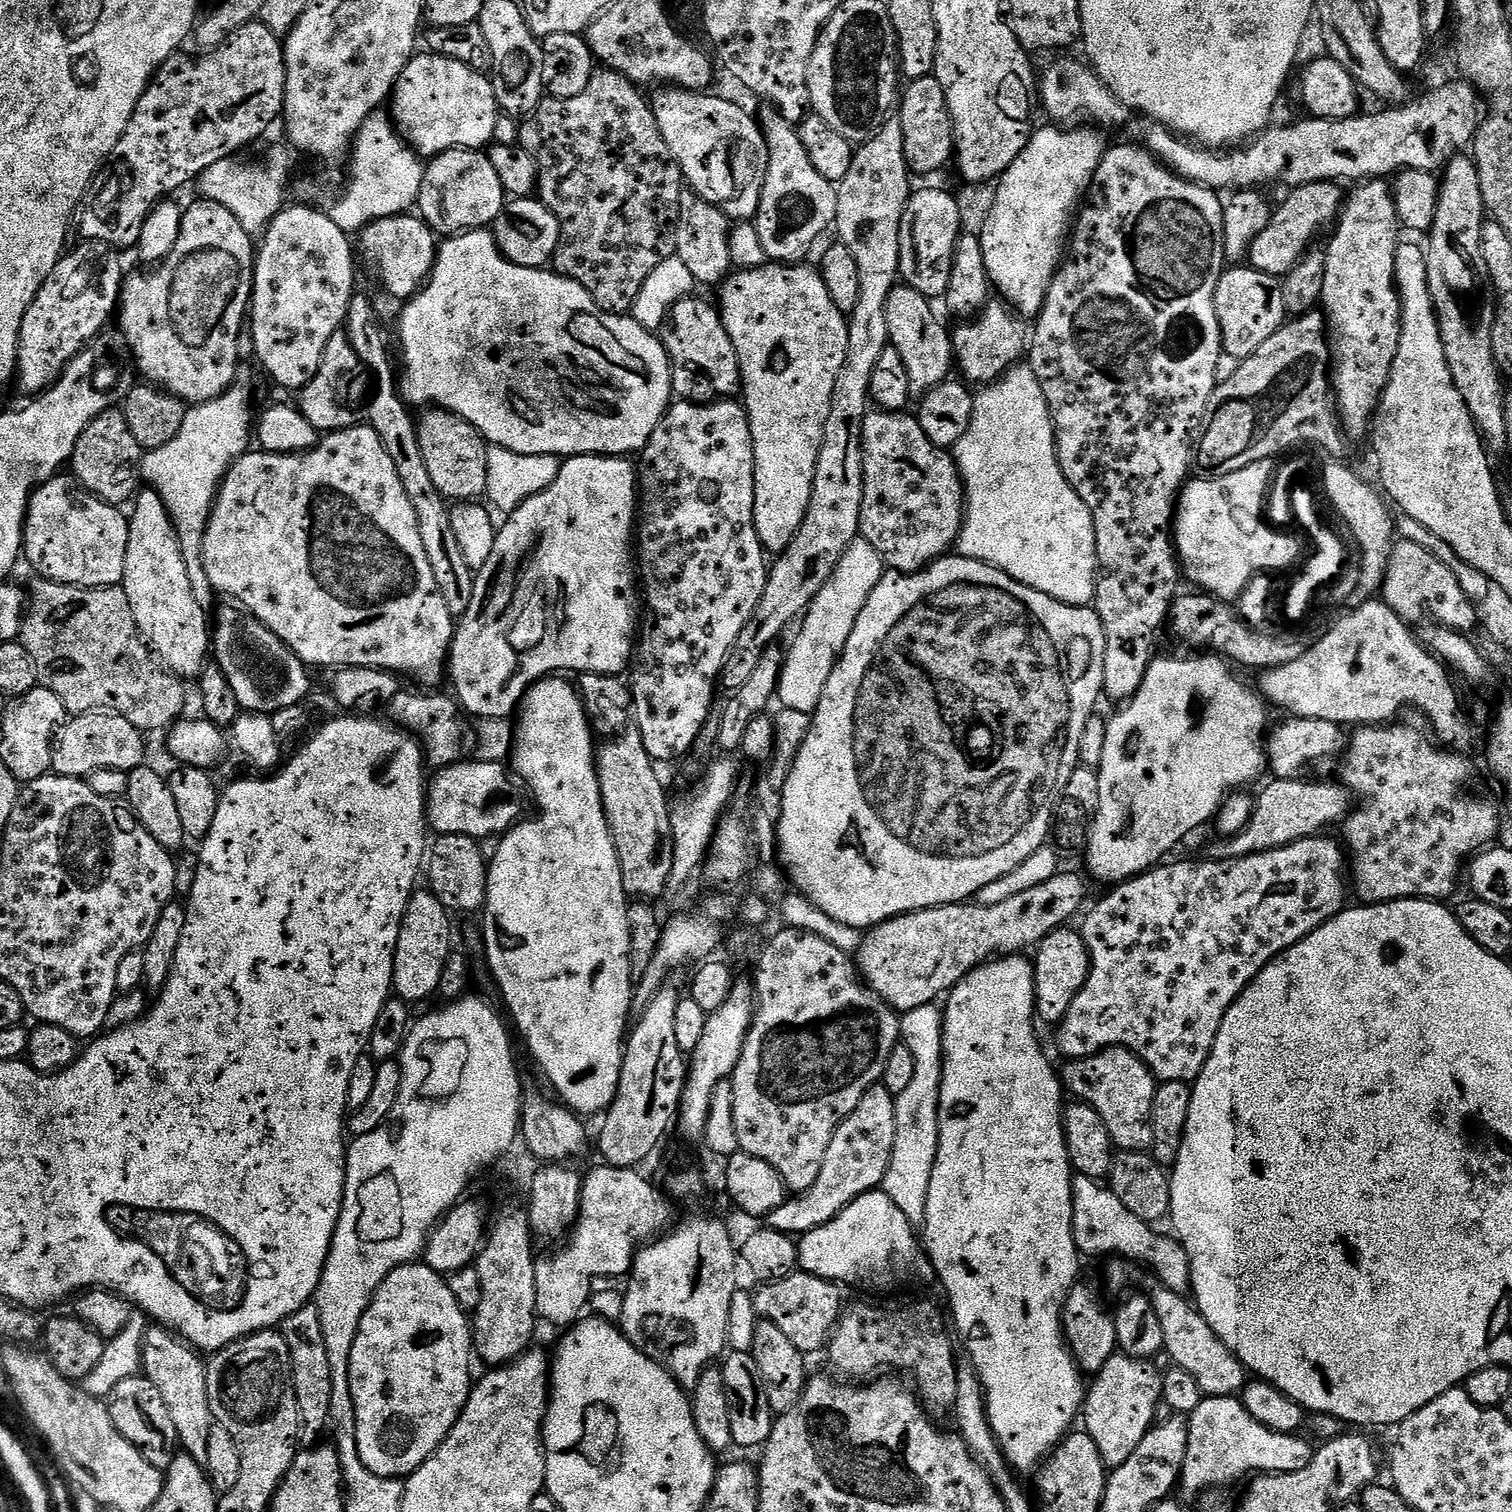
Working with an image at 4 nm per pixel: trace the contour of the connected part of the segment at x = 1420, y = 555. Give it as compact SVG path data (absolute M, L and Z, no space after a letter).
M1403 538L1393 543L1384 575L1382 599L1405 622L1431 622L1465 634L1471 633L1471 628L1476 628L1478 624L1477 605L1470 598L1466 598L1466 594L1462 594L1458 578L1454 578L1449 568L1438 562L1438 558L1430 554L1430 550L1418 546L1418 542Z

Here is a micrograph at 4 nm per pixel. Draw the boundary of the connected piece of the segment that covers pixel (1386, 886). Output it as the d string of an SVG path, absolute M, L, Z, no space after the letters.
M1400 723L1357 727L1339 761L1339 783L1353 797L1364 796L1364 801L1357 808L1355 805L1342 821L1342 844L1351 857L1350 872L1356 875L1356 896L1361 905L1391 900L1447 901L1460 880L1460 867L1464 868L1470 857L1491 845L1500 832L1499 810L1490 801L1475 800L1468 793L1472 764L1464 754L1428 741L1418 729Z

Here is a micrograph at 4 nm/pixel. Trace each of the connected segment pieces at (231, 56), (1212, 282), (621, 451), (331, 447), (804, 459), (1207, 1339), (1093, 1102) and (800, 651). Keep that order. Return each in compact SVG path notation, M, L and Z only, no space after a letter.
M256 20L244 24L238 30L232 32L225 43L220 44L216 49L211 49L203 53L202 55L204 56L198 59L186 54L186 52L187 51L182 50L172 55L160 67L159 71L156 72L151 84L148 85L142 98L139 99L138 106L135 107L135 112L131 116L131 120L127 124L127 128L118 142L118 146L112 151L118 158L130 158L130 184L124 188L126 194L124 194L124 202L122 202L120 224L118 224L118 228L116 228L115 236L111 239L113 249L135 249L137 245L139 245L140 235L142 234L142 228L145 225L146 218L152 213L153 209L161 200L176 194L172 192L178 191L191 181L192 183L197 181L202 173L209 169L210 166L214 166L214 163L233 157L234 153L244 149L252 142L258 141L271 128L272 124L275 121L277 123L279 118L283 115L286 82L284 47L281 39L273 34L265 24Z
M1132 144L1109 147L1092 179L1086 193L1086 203L1079 209L1074 220L1074 231L1070 236L1070 247L1063 257L1058 271L1050 282L1046 302L1040 315L1035 317L1036 329L1030 332L1030 347L1026 352L1027 363L1034 370L1046 394L1046 406L1052 415L1052 428L1056 432L1056 457L1066 482L1086 502L1090 518L1094 518L1096 539L1096 598L1094 607L1106 634L1106 654L1102 666L1104 679L1103 695L1116 702L1127 702L1142 686L1146 670L1152 665L1156 648L1156 631L1165 627L1170 616L1176 588L1182 583L1182 569L1176 555L1174 543L1174 513L1180 492L1186 486L1194 468L1194 441L1201 431L1204 415L1216 389L1218 375L1216 367L1222 361L1220 327L1214 306L1214 294L1221 276L1226 271L1224 239L1222 238L1222 214L1224 204L1211 188L1203 188L1192 180L1183 180L1170 168L1165 168L1147 147L1135 148Z
M491 231L461 232L458 236L447 237L439 245L436 254L436 264L432 268L432 275L429 276L427 284L401 308L404 309L400 312L400 352L404 355L404 373L399 373L398 385L404 402L416 410L417 408L424 410L429 406L433 406L445 408L447 412L458 414L466 422L470 422L470 426L477 428L484 435L484 439L489 445L505 448L506 450L514 450L518 454L534 454L535 456L554 456L557 458L567 458L569 456L623 456L628 458L633 454L643 452L645 446L650 442L650 434L654 434L654 430L658 430L658 422L662 422L662 418L673 403L672 367L664 349L664 341L653 329L643 328L640 323L632 319L631 315L628 314L605 314L601 312L600 307L594 302L594 298L590 298L590 294L582 285L573 280L567 280L565 276L557 276L555 271L545 270L544 268L523 268L514 262L510 262L500 253L500 247L496 245L495 235Z
M357 426L354 428L343 428L337 432L329 432L317 443L315 448L309 448L306 452L265 452L263 450L249 450L243 456L239 456L228 473L224 476L224 480L220 484L220 493L216 496L216 505L212 507L212 518L206 526L206 534L204 535L204 565L206 566L206 578L210 578L210 586L221 597L233 596L237 605L243 606L257 620L261 620L274 634L278 634L278 638L282 638L282 642L286 642L286 646L290 646L294 650L296 657L304 661L309 666L321 664L327 670L335 670L337 668L381 668L387 672L395 672L403 674L405 677L413 676L416 680L421 680L421 685L436 686L440 679L445 679L446 665L448 663L448 652L452 648L452 633L454 631L454 618L450 611L446 608L446 601L439 592L437 579L434 578L433 567L426 558L426 552L423 550L422 537L418 528L418 515L414 512L414 506L411 505L411 499L406 494L406 489L402 484L402 479L396 473L394 462L390 460L387 450L382 448L382 438L371 426Z
M769 262L761 268L741 268L729 275L719 289L718 311L740 359L742 403L748 413L754 446L754 526L768 554L784 552L798 526L802 526L802 518L806 518L806 506L810 506L814 486L814 470L818 466L818 450L822 450L826 418L830 414L834 382L838 378L838 370L842 370L848 345L846 316L831 301L830 291L820 272L808 266L804 262Z
M1156 1286L1150 1292L1150 1299L1158 1318L1162 1322L1164 1352L1172 1359L1175 1367L1186 1370L1198 1383L1200 1391L1207 1396L1233 1396L1243 1389L1246 1383L1246 1369L1237 1356L1210 1330L1200 1309L1184 1301L1179 1292L1171 1292L1163 1286Z
M1105 1048L1097 1056L1065 1063L1062 1080L1067 1091L1101 1115L1117 1149L1142 1152L1152 1147L1151 1108L1158 1081L1130 1050Z
M863 538L850 542L846 554L842 554L842 562L830 574L826 586L818 590L802 619L799 621L800 633L786 648L784 668L780 671L778 700L781 700L792 712L811 714L816 711L822 698L822 690L839 662L842 650L850 638L850 630L854 630L854 622L858 622L858 614L862 614L862 606L866 606L866 598L878 586L884 576L886 565L884 560Z

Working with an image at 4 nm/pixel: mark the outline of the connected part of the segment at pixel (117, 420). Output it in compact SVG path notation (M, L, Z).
M106 411L98 418L94 418L94 422L90 422L90 426L86 426L82 438L78 438L78 446L74 446L70 472L87 492L92 492L99 500L105 500L107 504L124 506L124 503L127 505L135 497L142 484L142 449L137 439L134 438L134 434L130 432L123 411Z

